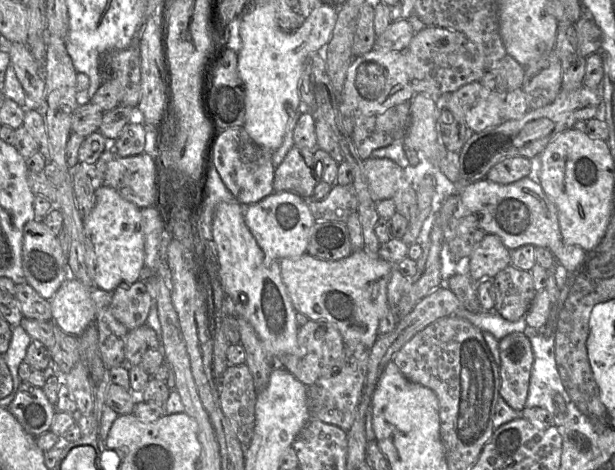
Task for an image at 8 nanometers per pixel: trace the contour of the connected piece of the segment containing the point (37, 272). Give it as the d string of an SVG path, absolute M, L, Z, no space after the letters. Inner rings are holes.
M33 219L23 229L22 268L26 282L43 298L50 300L70 275L70 268L60 246L58 236L54 235L41 221Z

